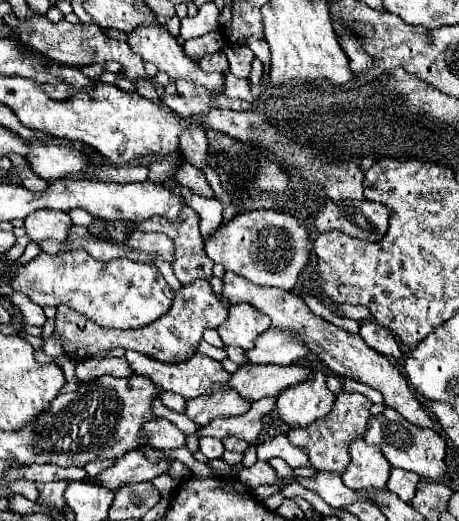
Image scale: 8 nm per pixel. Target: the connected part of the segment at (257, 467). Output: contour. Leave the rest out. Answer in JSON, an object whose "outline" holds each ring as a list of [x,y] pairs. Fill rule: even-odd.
{"outline":[[[258,460],[254,466],[240,470],[240,472],[238,472],[238,478],[240,478],[240,482],[242,482],[244,486],[248,486],[250,490],[254,490],[254,488],[260,486],[260,484],[274,484],[274,482],[278,480],[274,468],[272,468],[268,462],[260,462],[260,460]]]}

